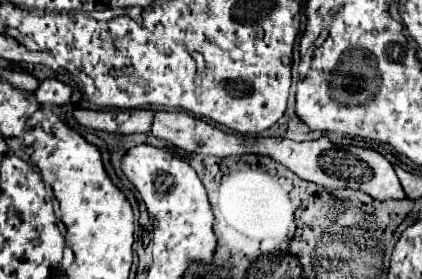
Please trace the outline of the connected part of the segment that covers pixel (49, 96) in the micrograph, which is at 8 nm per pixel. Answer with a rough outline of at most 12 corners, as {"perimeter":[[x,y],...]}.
{"perimeter":[[44,79],[34,91],[38,103],[64,105],[72,89],[58,79]]}

